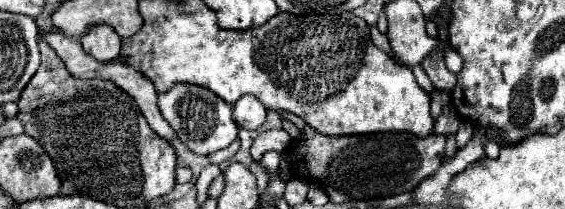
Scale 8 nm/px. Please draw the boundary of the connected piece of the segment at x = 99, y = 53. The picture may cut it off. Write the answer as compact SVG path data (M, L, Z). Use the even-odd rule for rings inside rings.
M105 24L93 26L85 38L81 38L83 50L97 62L113 62L121 50L121 38L117 32Z

